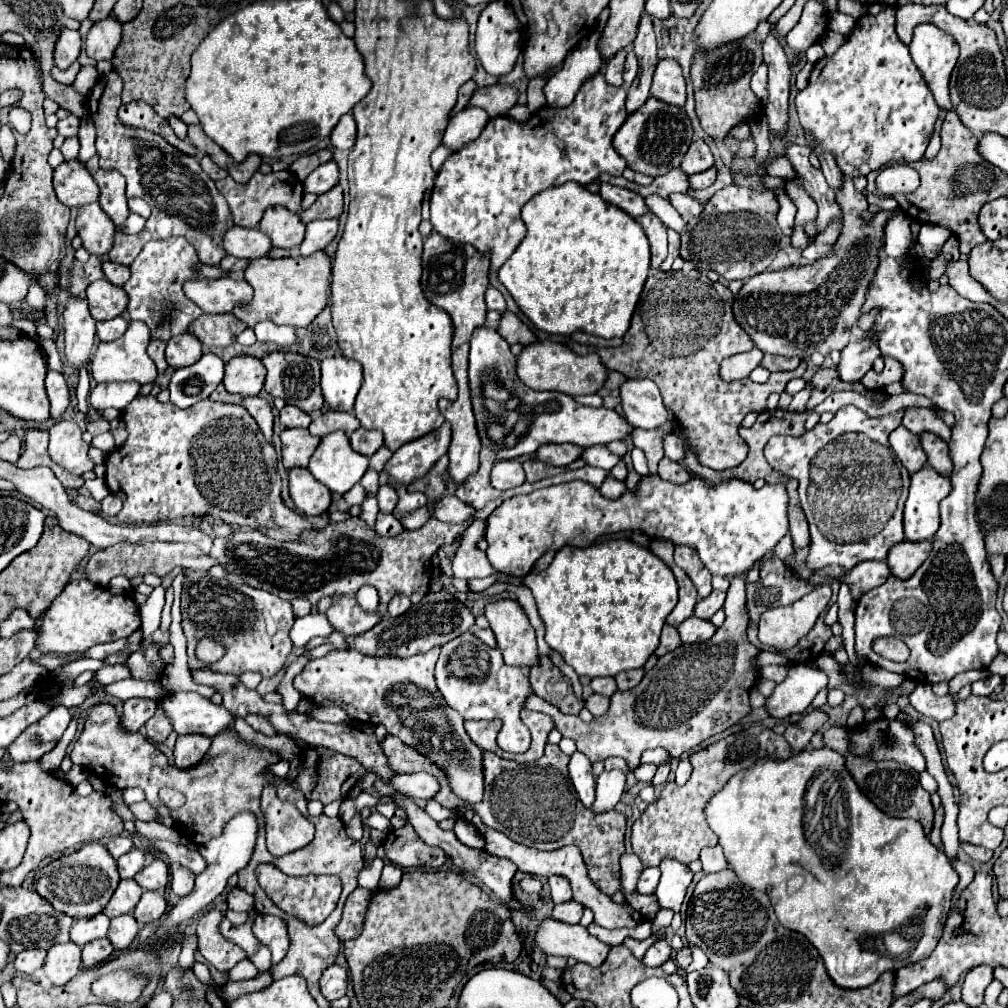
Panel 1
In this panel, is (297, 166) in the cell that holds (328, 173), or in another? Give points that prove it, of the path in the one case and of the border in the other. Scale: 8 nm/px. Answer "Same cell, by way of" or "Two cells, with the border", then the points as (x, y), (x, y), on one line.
Two cells, with the border (303, 182), (306, 180), (306, 177), (308, 177), (308, 175), (312, 173), (314, 169), (316, 169), (316, 167), (323, 165), (325, 162), (333, 160)

